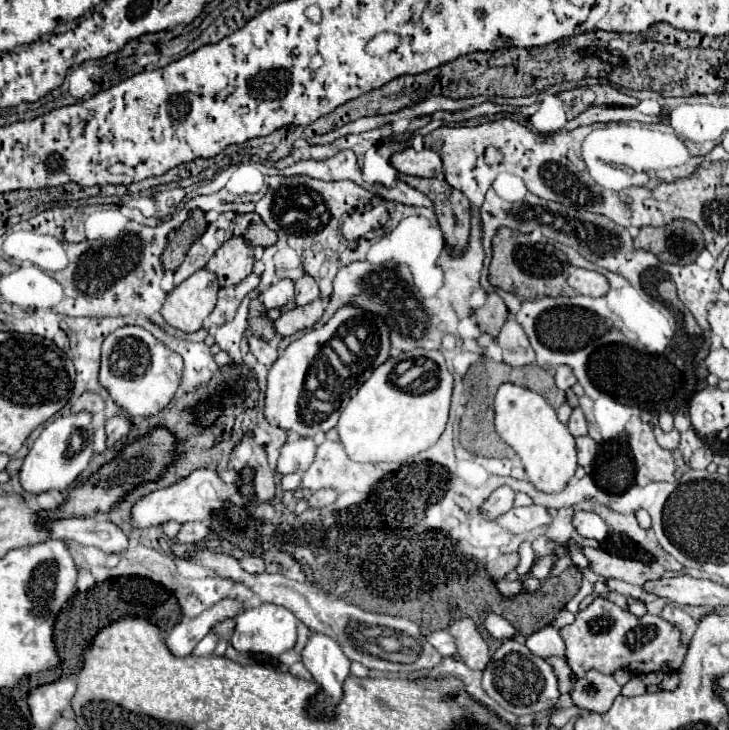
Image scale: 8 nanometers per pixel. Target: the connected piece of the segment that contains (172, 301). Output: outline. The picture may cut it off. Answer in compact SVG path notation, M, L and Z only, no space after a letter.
M206 268L196 270L168 294L162 306L164 320L182 332L200 330L216 306L218 290L220 286L216 282L216 274Z

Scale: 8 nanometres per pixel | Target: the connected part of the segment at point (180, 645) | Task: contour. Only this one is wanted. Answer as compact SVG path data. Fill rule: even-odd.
M224 598L218 604L214 604L212 608L204 610L200 616L196 618L186 618L182 622L178 622L172 632L166 638L166 644L170 648L170 652L174 656L188 656L192 654L194 646L208 634L212 632L212 628L220 622L224 622L224 618L228 618L228 614L240 614L240 610L236 610L236 602Z

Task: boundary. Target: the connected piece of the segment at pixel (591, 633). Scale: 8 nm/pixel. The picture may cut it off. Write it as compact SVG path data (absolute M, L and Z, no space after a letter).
M596 598L586 610L580 610L574 624L560 628L560 636L566 642L566 660L576 676L584 676L588 670L614 674L618 668L636 676L658 670L680 672L688 652L688 644L682 642L682 630L676 624L652 614L638 618L604 598Z

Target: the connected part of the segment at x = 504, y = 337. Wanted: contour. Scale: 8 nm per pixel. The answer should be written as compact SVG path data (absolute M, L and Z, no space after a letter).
M512 318L502 326L496 342L504 350L504 362L510 366L526 366L536 360L528 336L524 334L522 326Z

